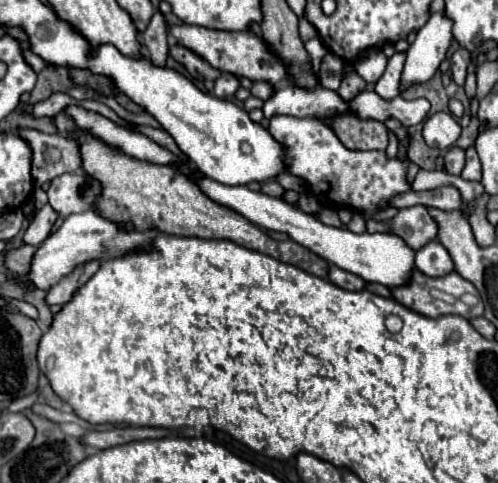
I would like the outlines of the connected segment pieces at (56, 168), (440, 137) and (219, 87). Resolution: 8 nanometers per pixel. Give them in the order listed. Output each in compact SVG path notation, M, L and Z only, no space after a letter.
M20 129L20 137L32 149L32 177L38 187L62 173L80 171L80 153L74 139L36 129Z
M434 113L426 117L422 127L422 137L428 147L444 151L456 143L460 131L462 127L456 123L456 119L450 113Z
M222 73L218 79L216 79L216 85L214 85L214 95L220 97L220 99L232 99L234 93L238 91L240 87L240 81L236 75L232 73Z

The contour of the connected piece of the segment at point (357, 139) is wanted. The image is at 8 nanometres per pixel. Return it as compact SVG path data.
M340 115L326 119L332 125L340 141L348 149L386 149L388 133L386 127L378 121L362 121L356 115Z

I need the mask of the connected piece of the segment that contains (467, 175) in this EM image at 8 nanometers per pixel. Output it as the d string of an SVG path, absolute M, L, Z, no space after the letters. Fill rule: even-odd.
M474 147L466 149L466 165L464 165L460 177L466 179L466 181L480 181L480 177L482 177L480 159L478 159L478 153L476 153Z

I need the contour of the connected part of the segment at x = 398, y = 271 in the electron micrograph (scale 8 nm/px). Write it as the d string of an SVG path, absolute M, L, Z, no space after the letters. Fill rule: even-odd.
M208 177L200 179L198 185L212 201L238 211L240 215L244 215L248 221L256 223L258 227L288 233L296 243L314 251L322 259L334 263L336 267L362 277L368 283L380 283L388 289L396 289L398 285L406 285L406 281L410 281L410 277L414 273L416 251L410 249L410 245L406 245L406 241L402 241L402 237L398 237L394 233L368 233L368 231L364 231L358 235L358 233L352 233L348 229L328 227L328 225L320 223L316 217L312 217L300 209L294 209L292 205L288 205L282 199L250 191L248 187L242 187L242 185L228 187L228 185L222 185L218 181L212 181Z

